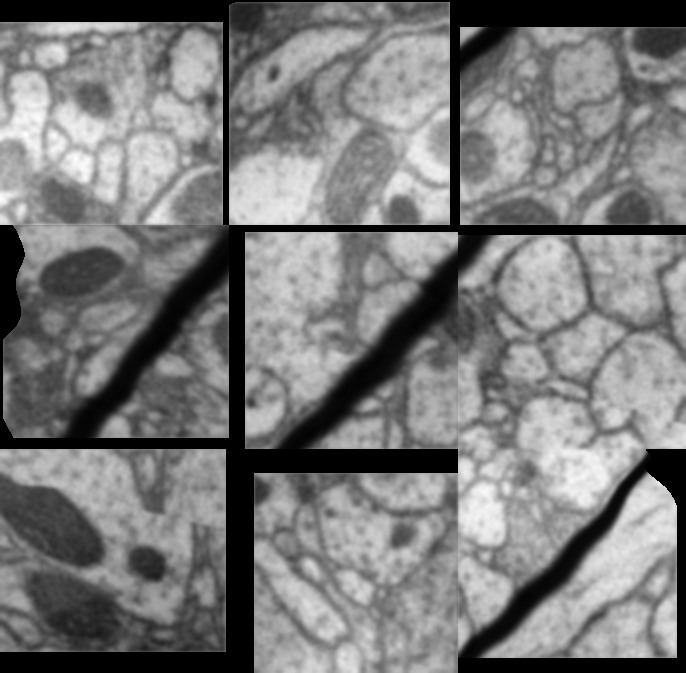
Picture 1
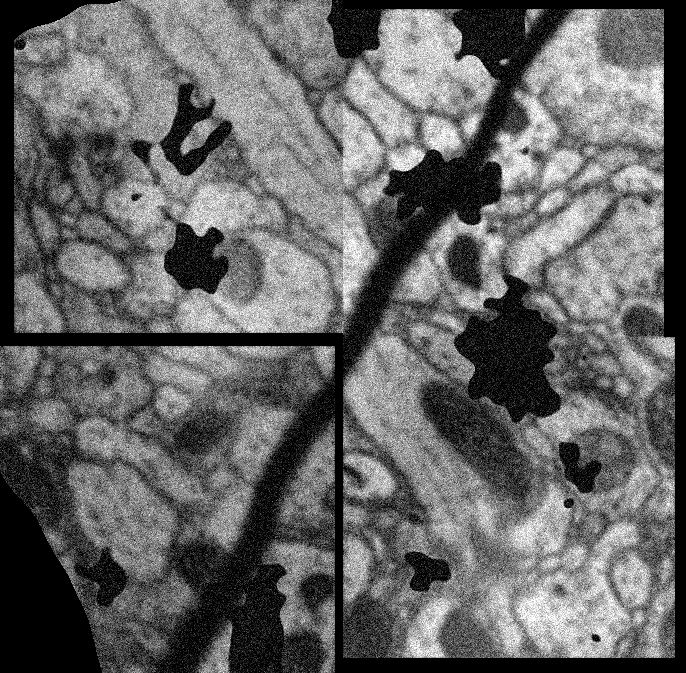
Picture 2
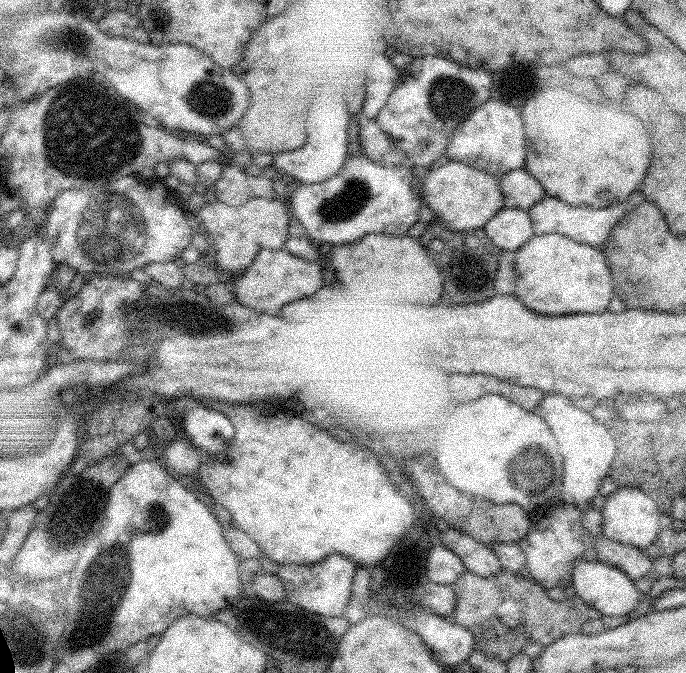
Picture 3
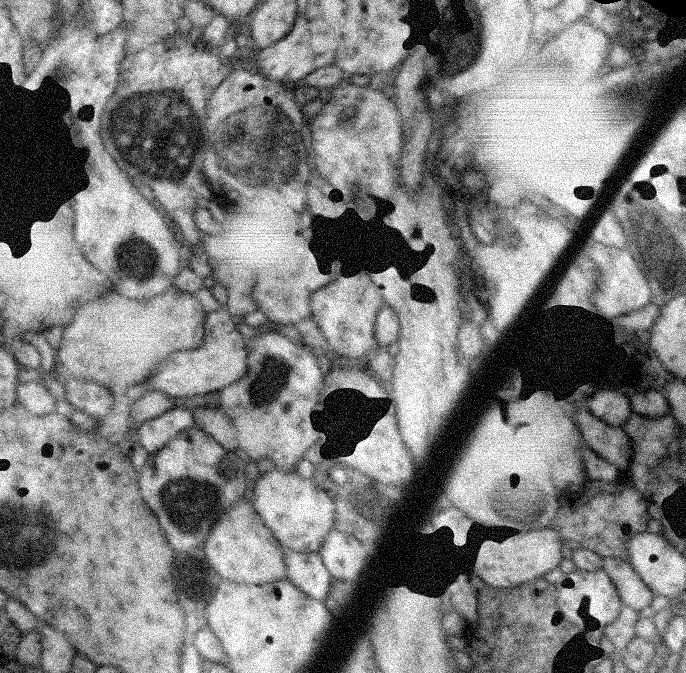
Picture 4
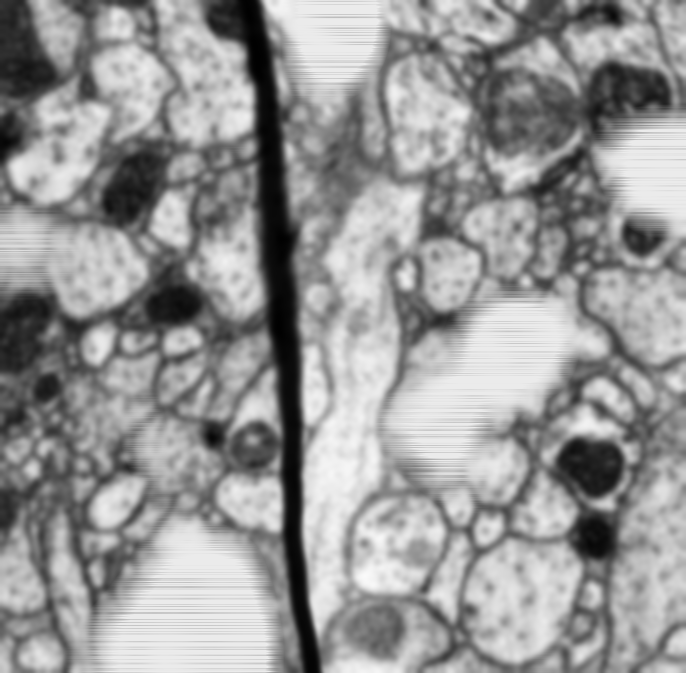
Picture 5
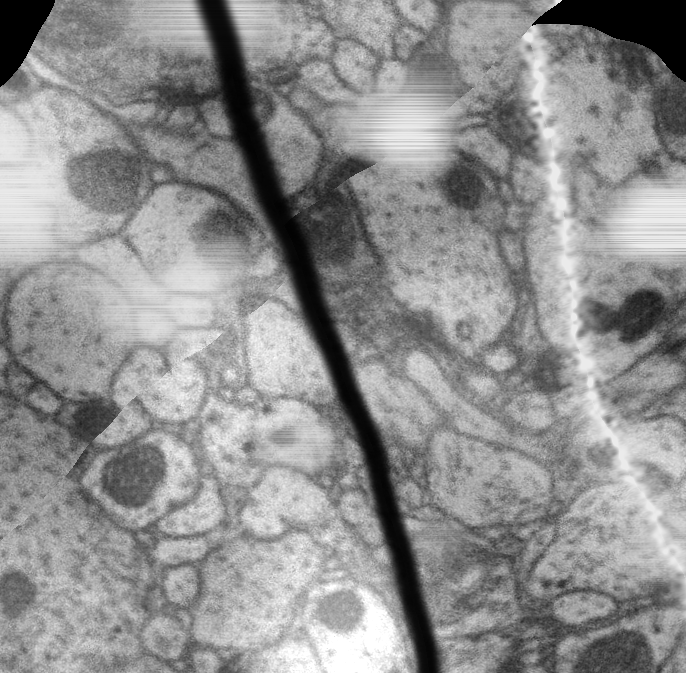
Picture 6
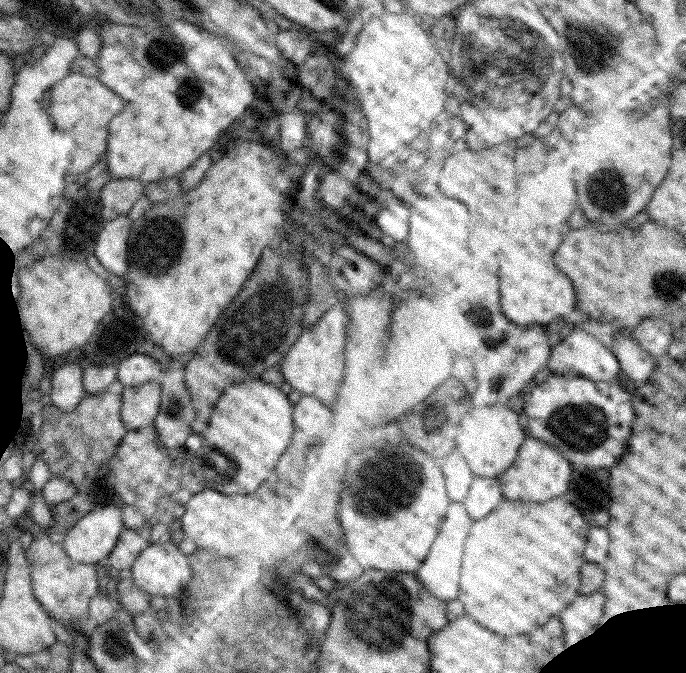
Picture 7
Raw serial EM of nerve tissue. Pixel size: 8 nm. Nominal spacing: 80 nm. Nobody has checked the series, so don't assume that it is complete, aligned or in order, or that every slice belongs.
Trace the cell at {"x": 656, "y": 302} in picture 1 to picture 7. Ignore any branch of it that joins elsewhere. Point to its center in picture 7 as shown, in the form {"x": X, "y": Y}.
{"x": 376, "y": 645}

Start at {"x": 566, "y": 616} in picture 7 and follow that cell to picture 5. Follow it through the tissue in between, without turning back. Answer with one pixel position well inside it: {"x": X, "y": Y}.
{"x": 576, "y": 656}

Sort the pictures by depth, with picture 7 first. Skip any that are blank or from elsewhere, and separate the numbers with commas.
7, 6, 5, 4, 3, 2, 1

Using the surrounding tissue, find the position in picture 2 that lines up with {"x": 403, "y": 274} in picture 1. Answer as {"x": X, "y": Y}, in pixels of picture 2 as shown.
{"x": 303, "y": 352}

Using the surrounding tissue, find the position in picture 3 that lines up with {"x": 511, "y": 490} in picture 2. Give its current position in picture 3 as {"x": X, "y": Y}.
{"x": 128, "y": 320}

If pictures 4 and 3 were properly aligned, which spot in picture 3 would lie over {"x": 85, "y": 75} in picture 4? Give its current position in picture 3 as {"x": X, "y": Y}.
{"x": 21, "y": 73}

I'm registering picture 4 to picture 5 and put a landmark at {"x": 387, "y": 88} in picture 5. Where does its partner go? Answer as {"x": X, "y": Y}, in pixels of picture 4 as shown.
{"x": 399, "y": 129}

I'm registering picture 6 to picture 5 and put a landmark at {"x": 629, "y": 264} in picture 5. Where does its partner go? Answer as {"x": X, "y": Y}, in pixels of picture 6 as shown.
{"x": 318, "y": 586}

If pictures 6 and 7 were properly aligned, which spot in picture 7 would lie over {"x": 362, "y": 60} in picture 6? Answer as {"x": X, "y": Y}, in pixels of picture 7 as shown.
{"x": 131, "y": 401}

